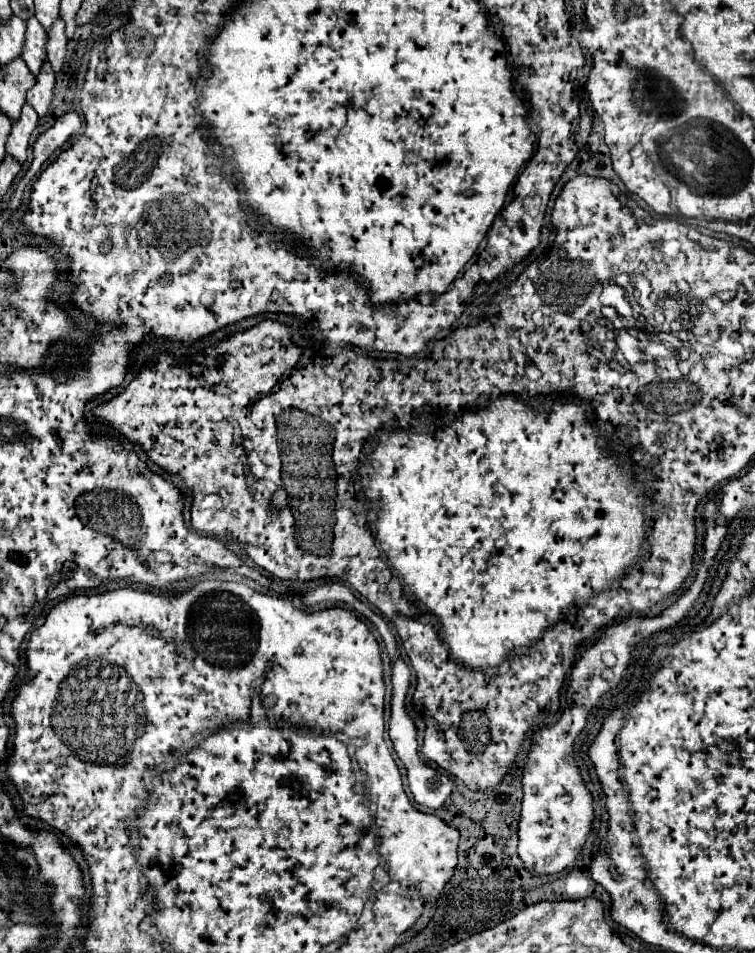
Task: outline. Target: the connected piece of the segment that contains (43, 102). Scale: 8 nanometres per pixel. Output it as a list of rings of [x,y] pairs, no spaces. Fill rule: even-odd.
[[[44,61],[40,75],[36,77],[36,85],[28,91],[28,97],[26,97],[26,101],[32,103],[38,115],[48,115],[48,107],[50,107],[52,93],[54,93],[54,83],[56,83],[56,73],[52,71],[50,63]]]

